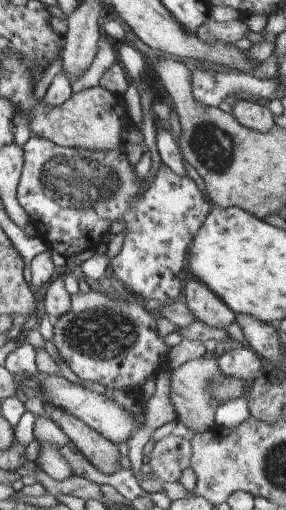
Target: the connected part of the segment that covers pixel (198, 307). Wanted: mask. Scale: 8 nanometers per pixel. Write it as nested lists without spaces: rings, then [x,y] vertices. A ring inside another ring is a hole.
[[[184,273],[182,290],[184,304],[195,316],[196,323],[227,329],[235,321],[233,312],[205,284],[195,280],[193,276],[186,276]]]

